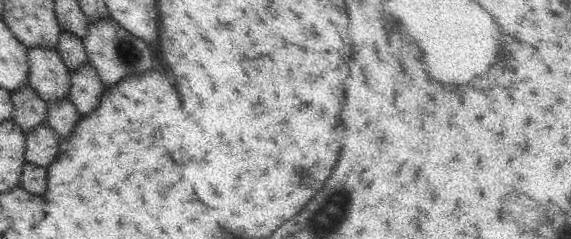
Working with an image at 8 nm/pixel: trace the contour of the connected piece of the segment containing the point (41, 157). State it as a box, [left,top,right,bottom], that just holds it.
[25,124,60,169]

